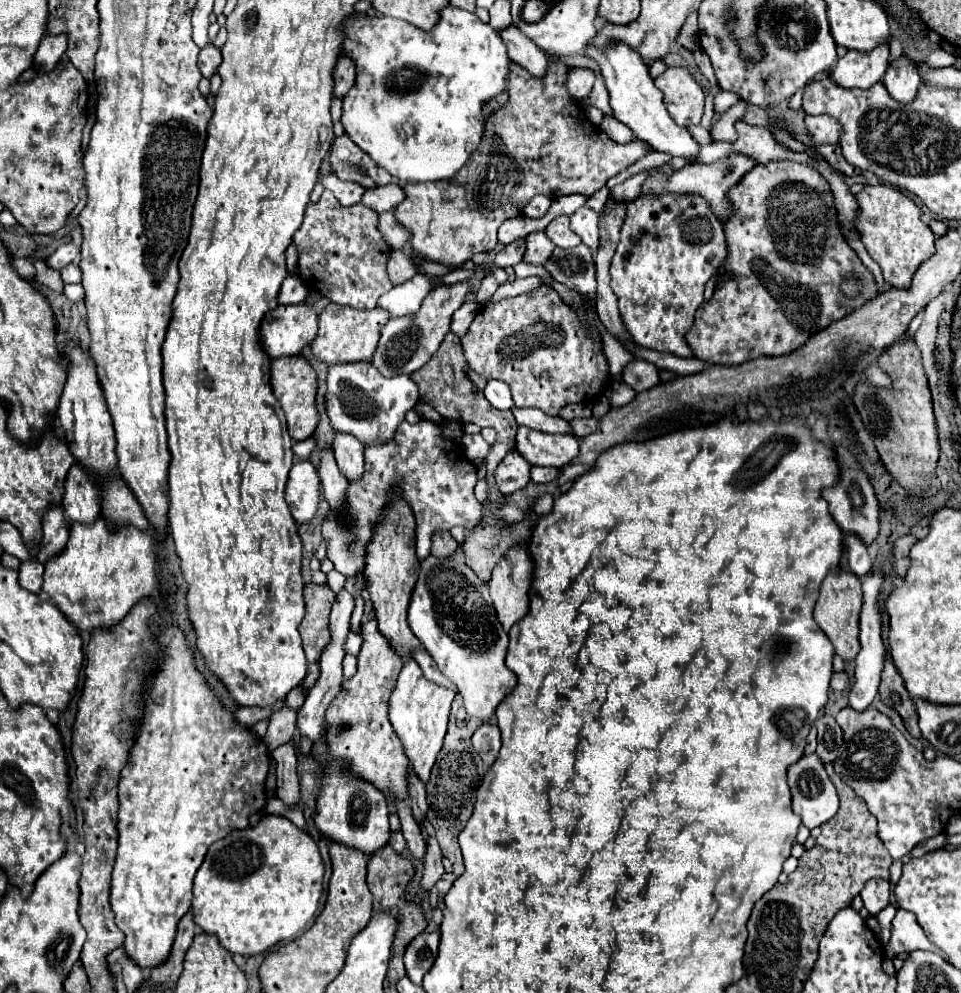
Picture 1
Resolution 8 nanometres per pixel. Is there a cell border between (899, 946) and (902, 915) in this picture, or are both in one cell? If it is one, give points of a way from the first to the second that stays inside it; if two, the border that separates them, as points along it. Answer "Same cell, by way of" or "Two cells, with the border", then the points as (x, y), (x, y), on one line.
Same cell, by way of (895, 943)

